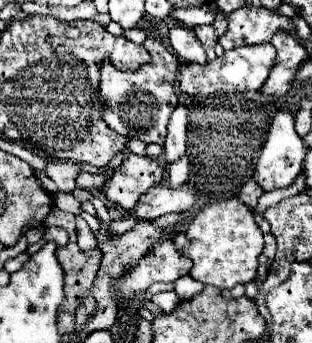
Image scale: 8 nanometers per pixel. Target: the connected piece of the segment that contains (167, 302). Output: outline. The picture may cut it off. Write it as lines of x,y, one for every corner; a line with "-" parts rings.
161,292
153,296
153,302
155,302
157,306
161,306
161,308
165,310
165,314
171,314
171,312
177,308
179,298
177,298
175,292

